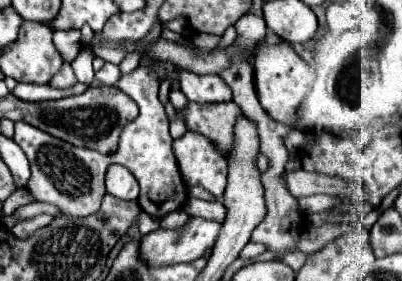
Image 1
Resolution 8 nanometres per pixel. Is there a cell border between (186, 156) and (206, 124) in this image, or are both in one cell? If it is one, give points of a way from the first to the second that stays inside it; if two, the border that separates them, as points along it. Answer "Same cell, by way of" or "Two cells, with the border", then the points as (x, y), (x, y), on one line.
Two cells, with the border (188, 129), (205, 135), (228, 157)

